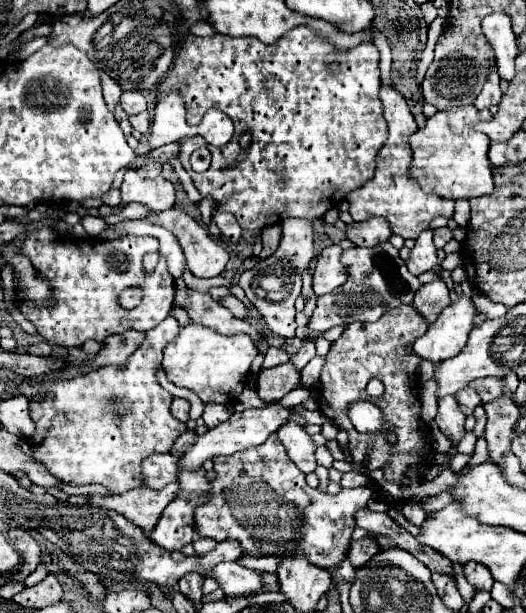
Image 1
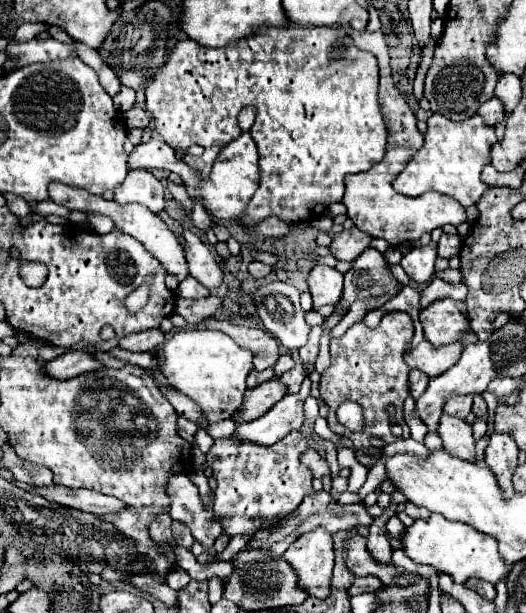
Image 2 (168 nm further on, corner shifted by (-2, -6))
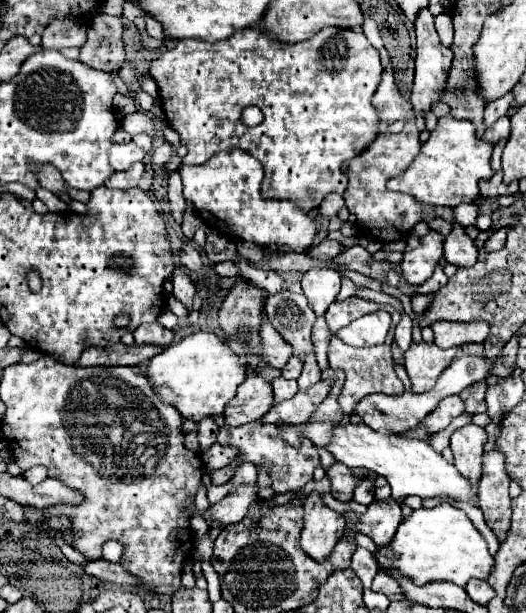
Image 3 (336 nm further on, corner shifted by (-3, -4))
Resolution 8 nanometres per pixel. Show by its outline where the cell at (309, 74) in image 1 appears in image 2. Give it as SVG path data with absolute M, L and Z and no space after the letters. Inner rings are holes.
M262 27L254 35L236 39L236 41L232 41L226 47L220 47L220 49L206 49L206 47L198 45L192 39L184 39L184 41L176 43L176 47L172 49L168 61L146 83L146 107L148 107L150 115L154 117L156 131L162 135L162 139L170 147L182 149L184 151L184 161L190 167L194 167L202 177L208 177L208 171L212 169L212 163L218 157L218 153L222 151L222 147L228 145L230 141L234 141L242 133L238 123L236 123L236 117L238 117L240 109L246 107L246 105L252 105L258 111L256 121L254 121L254 125L250 129L250 135L252 135L252 139L254 139L254 143L258 147L258 155L260 155L260 187L258 187L256 195L252 197L252 201L248 203L244 217L240 219L240 223L244 223L244 225L256 225L256 223L260 223L262 219L266 219L270 215L282 217L286 223L312 221L318 215L322 215L326 205L342 201L342 197L344 197L344 177L348 173L368 171L372 165L376 165L384 157L384 151L386 151L386 127L384 127L380 107L378 107L378 63L376 63L376 57L372 53L368 53L368 51L358 49L354 45L352 37L346 31L338 29L338 27ZM190 145L204 147L204 153L200 157L188 155L186 149Z

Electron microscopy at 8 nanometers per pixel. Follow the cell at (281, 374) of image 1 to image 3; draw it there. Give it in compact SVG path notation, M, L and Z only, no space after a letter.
M249 373L247 379L241 383L241 389L237 389L233 401L225 407L223 417L227 425L237 427L251 421L259 421L271 409L271 405L273 405L271 383L267 383L263 377Z

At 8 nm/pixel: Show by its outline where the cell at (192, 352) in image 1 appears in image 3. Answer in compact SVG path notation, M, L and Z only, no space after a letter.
M193 331L149 361L149 381L153 389L165 403L179 409L179 413L191 421L199 421L205 415L223 415L225 405L235 397L245 377L247 367L239 361L239 355L229 351L223 337L209 331Z

